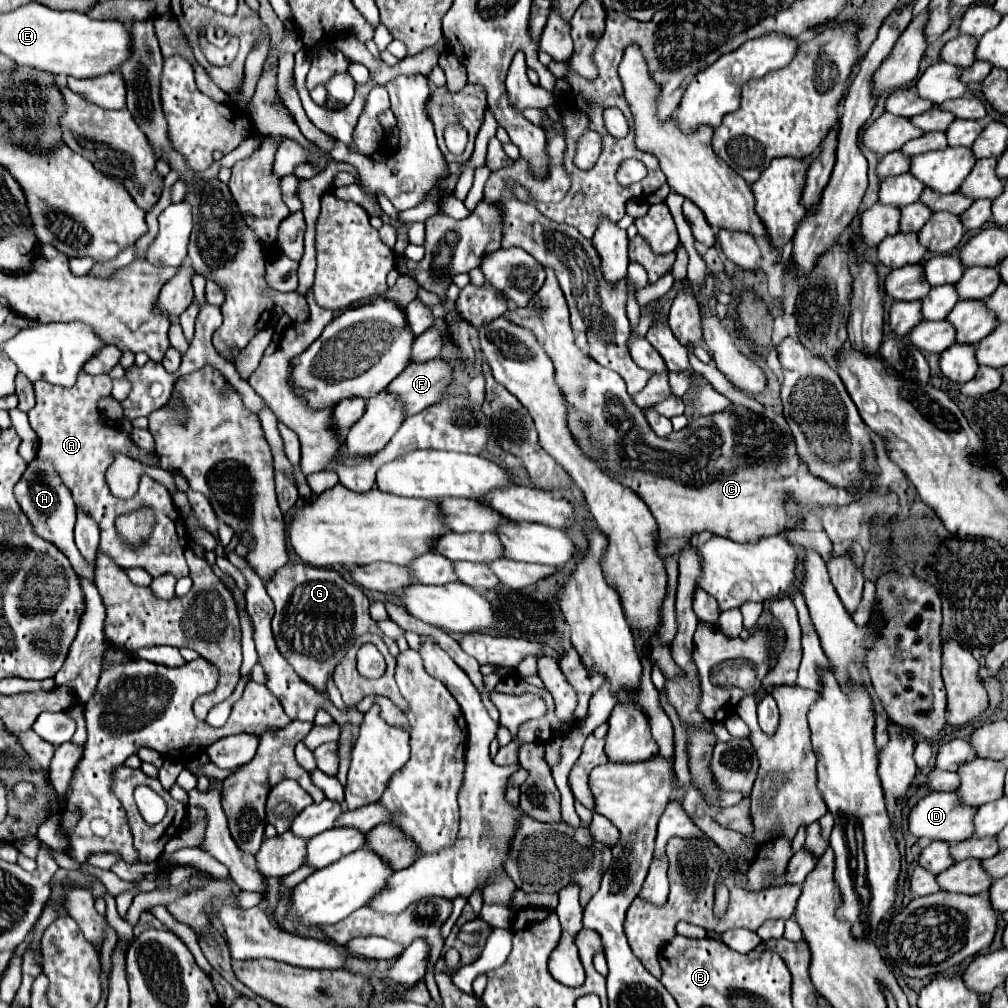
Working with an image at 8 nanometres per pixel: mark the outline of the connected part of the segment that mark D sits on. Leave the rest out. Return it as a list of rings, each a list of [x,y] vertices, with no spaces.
[[[933,792],[921,798],[909,812],[909,832],[917,838],[941,840],[941,842],[961,842],[973,836],[973,816],[975,808],[961,806],[955,792]]]

